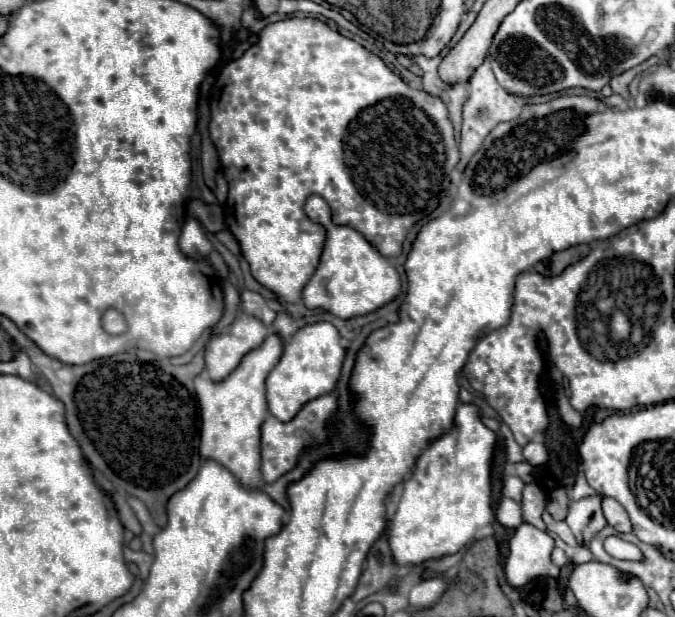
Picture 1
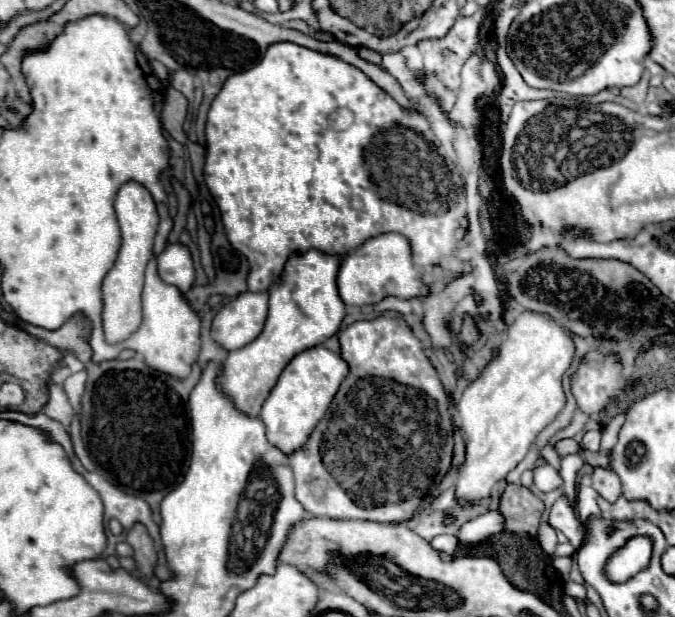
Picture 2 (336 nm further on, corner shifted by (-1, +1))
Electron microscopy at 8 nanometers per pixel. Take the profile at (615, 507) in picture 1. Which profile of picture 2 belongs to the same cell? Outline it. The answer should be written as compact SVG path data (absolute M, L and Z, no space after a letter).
M595 468L595 472L591 474L591 486L611 504L621 496L621 480L609 468Z

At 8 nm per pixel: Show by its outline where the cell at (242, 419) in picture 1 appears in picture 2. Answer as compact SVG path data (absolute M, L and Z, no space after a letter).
M317 250L289 258L281 284L275 284L269 292L269 316L263 332L251 344L227 352L225 360L219 364L215 384L239 412L259 416L259 410L285 364L297 352L323 344L339 330L345 316L345 304L339 298L335 284L339 262L339 256L329 256Z

